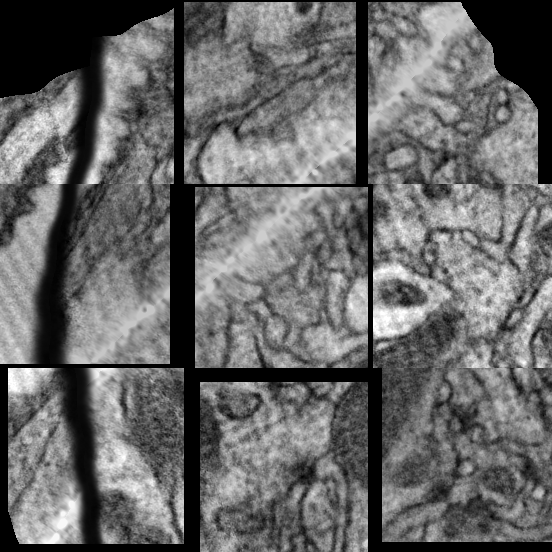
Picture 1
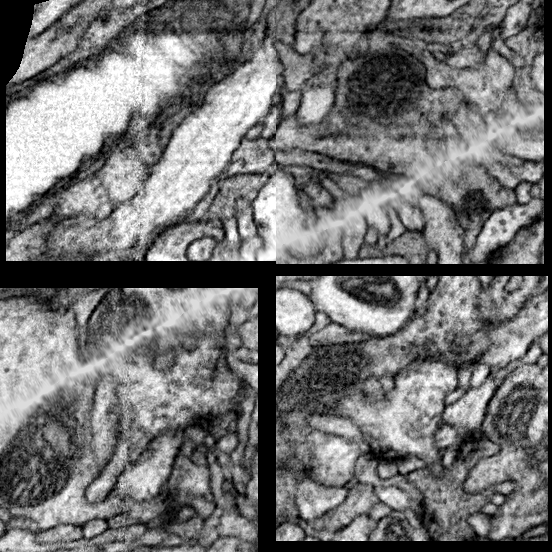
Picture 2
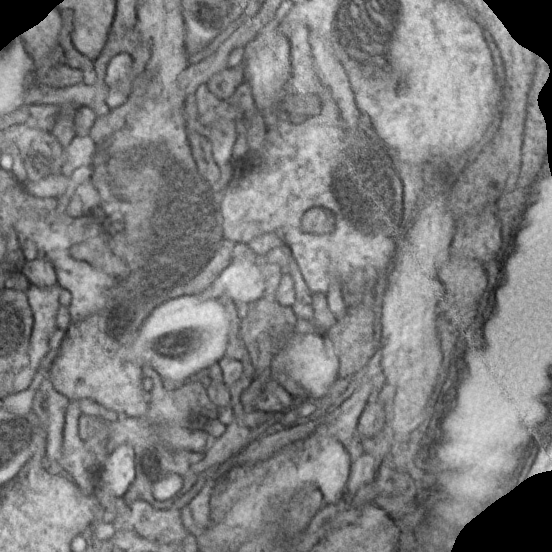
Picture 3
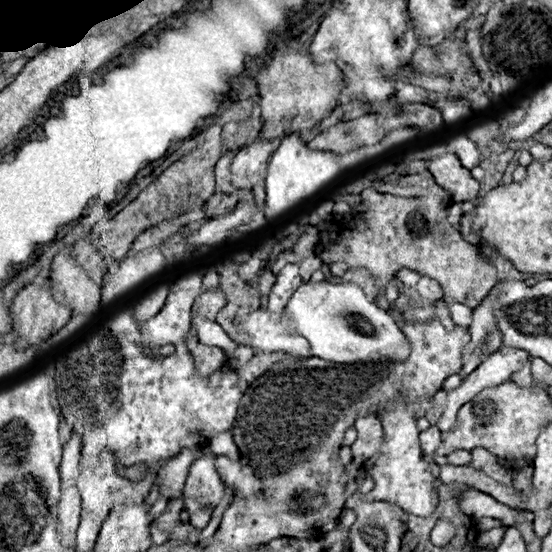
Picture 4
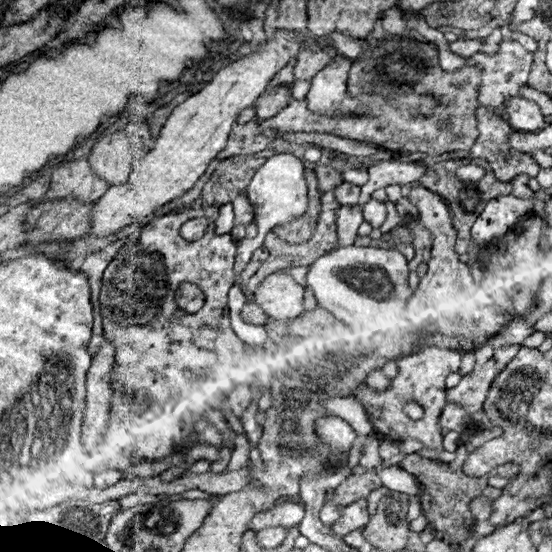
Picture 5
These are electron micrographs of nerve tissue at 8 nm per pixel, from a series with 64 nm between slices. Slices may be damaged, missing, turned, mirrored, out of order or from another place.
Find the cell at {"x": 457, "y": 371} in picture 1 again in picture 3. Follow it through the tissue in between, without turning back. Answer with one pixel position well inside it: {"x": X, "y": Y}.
{"x": 94, "y": 249}

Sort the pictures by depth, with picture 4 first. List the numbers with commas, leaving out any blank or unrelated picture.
4, 1, 3, 5, 2

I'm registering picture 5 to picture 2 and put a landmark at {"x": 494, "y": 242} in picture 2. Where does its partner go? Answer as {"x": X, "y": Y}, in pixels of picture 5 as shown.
{"x": 488, "y": 233}

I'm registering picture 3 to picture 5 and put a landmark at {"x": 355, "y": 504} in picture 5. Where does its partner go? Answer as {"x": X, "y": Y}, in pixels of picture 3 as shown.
{"x": 70, "y": 141}

